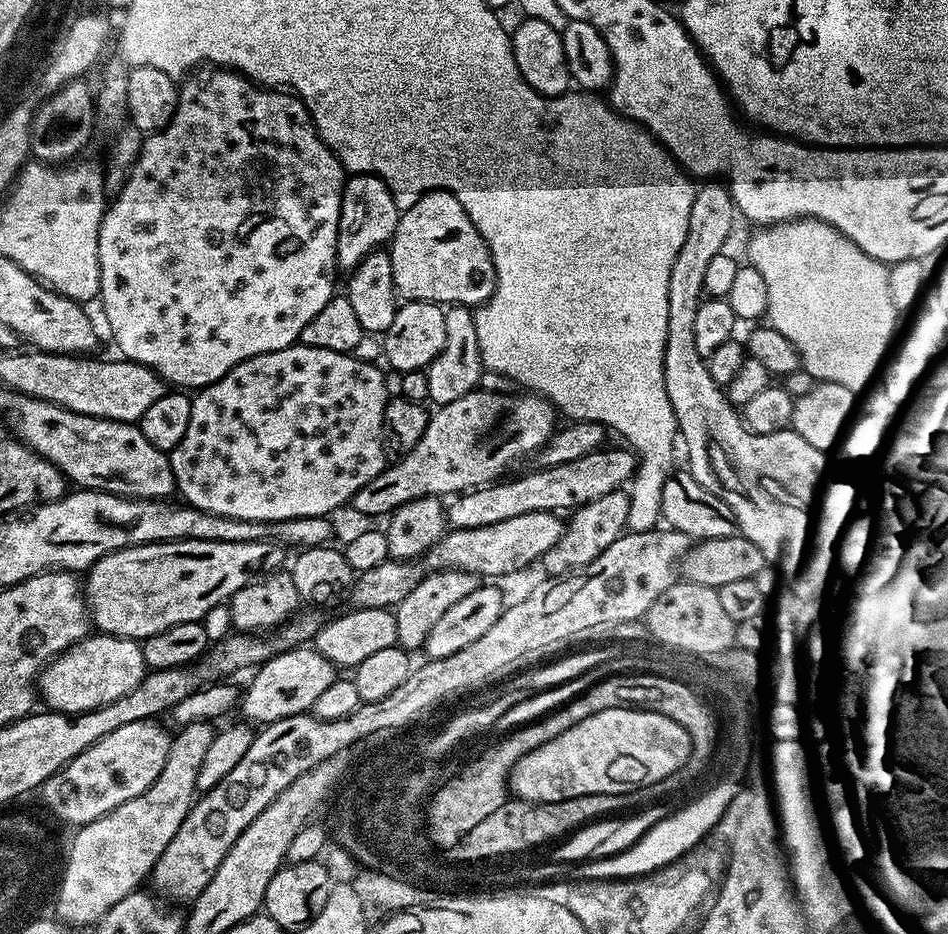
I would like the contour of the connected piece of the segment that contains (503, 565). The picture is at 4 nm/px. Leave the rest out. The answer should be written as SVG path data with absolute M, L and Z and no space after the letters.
M531 512L518 514L518 518L506 518L506 522L494 522L492 526L477 528L452 528L435 540L422 559L383 560L381 564L359 573L350 585L350 596L356 608L395 609L418 586L420 581L433 572L451 570L467 572L473 577L496 578L520 572L527 564L535 565L554 542L558 542L562 527L561 517L555 512Z

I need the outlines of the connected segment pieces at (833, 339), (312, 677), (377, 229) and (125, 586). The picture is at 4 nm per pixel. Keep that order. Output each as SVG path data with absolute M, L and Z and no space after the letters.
M785 218L779 222L769 223L767 226L757 227L757 232L752 236L752 256L750 256L751 264L756 268L758 274L762 276L762 282L766 286L766 294L768 295L766 316L770 321L770 326L774 330L778 330L778 334L782 338L786 338L786 342L790 342L798 357L798 364L801 369L805 368L816 382L834 382L838 386L846 386L846 390L850 390L853 394L861 394L872 384L872 379L877 379L878 373L881 371L882 365L886 360L886 340L890 336L890 328L894 324L894 320L898 318L898 313L894 310L894 306L890 306L890 297L886 291L885 284L885 265L879 260L870 258L870 254L863 252L858 246L854 246L854 242L850 242L850 238L846 238L837 228L830 226L821 220L813 220L811 218Z
M297 646L287 648L285 652L277 652L275 656L265 660L251 673L252 681L243 689L239 700L238 712L245 716L248 721L256 726L265 726L278 722L279 719L288 718L294 715L311 713L314 702L318 702L319 696L323 694L332 684L334 679L334 665L327 660L322 653L317 652L312 646Z
M371 174L349 175L340 195L340 217L336 230L337 269L351 270L359 264L362 257L387 245L396 232L400 214L401 209L397 208L396 199L386 182L382 182L382 178Z
M271 539L254 542L210 542L209 540L164 540L160 544L139 544L106 554L87 569L82 591L90 620L101 633L143 642L182 622L200 622L211 608L223 605L242 586L253 583L261 574L281 567L285 549Z

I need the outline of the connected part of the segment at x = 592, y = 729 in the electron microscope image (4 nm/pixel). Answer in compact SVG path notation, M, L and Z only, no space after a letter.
M636 708L602 710L570 726L570 730L558 734L550 742L530 750L513 766L508 786L513 797L531 800L534 804L578 798L579 795L620 795L637 788L646 788L673 775L691 752L692 741L688 739L688 731L668 716L657 712L639 712Z

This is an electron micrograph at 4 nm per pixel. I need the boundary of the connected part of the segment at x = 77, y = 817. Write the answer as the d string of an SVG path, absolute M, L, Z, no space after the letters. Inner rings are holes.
M152 720L130 722L128 728L114 730L112 736L94 742L83 756L76 756L65 768L54 773L41 784L38 796L60 820L73 826L81 826L102 818L107 812L129 802L137 793L144 792L161 774L166 762L170 736ZM126 739L136 739L133 744L124 744Z

